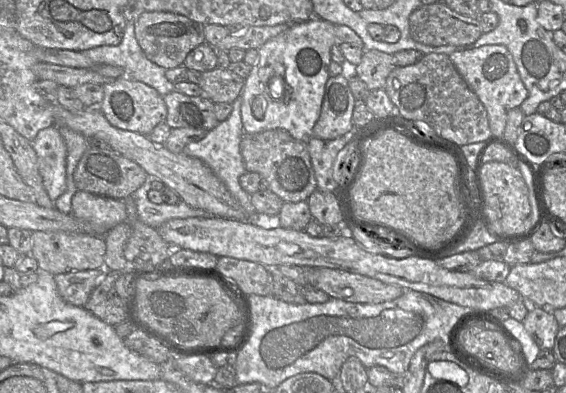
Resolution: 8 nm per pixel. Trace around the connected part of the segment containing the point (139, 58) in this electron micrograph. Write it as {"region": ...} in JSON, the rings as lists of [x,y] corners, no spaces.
{"region":[[[127,21],[120,44],[97,46],[80,52],[95,65],[122,68],[126,77],[153,87],[162,96],[175,90],[174,83],[166,78],[166,69],[148,59],[140,47],[135,35],[134,22]]]}

